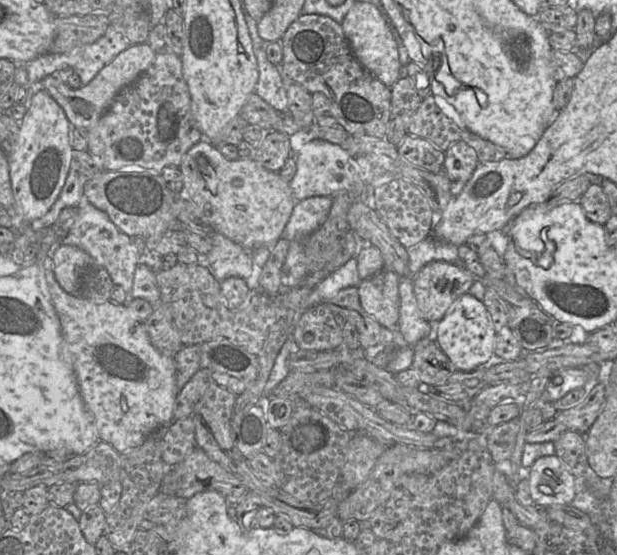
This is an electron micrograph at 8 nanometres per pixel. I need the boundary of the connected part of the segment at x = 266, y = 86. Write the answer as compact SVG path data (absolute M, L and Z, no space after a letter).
M264 47L254 49L254 52L257 59L258 73L259 73L254 93L259 95L265 102L267 102L277 111L281 113L288 113L289 111L288 111L288 102L287 102L287 87L291 83L295 82L289 81L288 84L284 83L284 80L282 78L278 66L274 65L267 59Z

